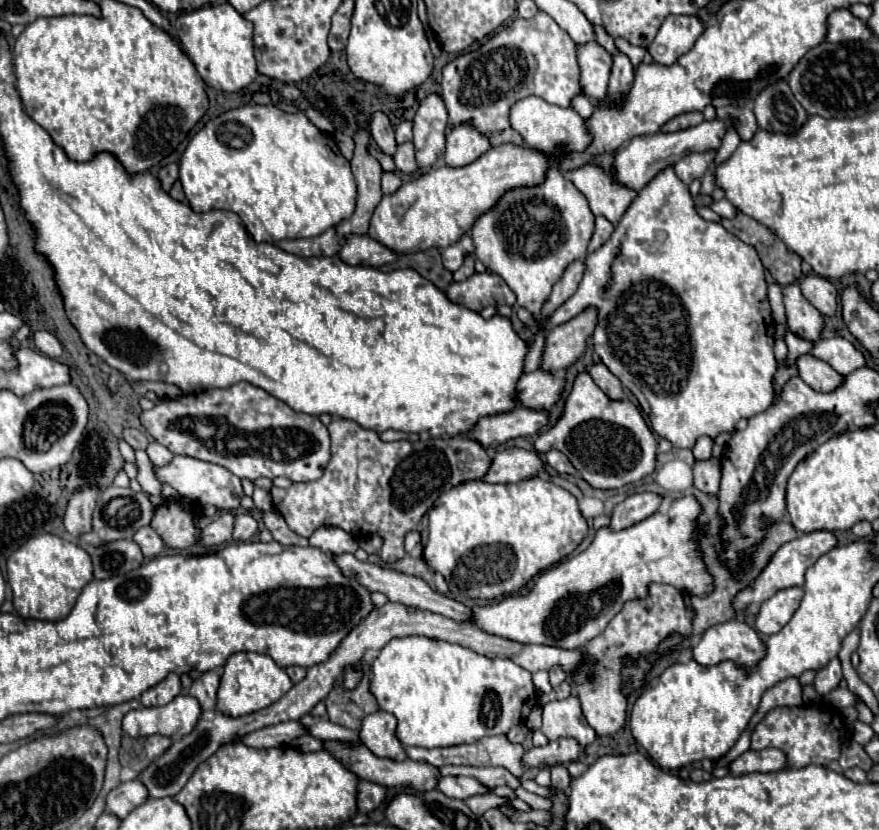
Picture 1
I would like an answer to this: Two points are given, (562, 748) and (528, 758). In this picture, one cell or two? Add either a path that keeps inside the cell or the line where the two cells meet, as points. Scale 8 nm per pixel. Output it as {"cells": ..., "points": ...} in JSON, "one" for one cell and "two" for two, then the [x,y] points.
{"cells":"one","points":[[563,751]]}

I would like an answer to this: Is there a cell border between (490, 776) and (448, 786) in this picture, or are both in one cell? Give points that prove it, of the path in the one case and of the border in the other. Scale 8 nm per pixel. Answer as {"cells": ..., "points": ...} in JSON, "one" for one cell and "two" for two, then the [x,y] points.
{"cells":"two","points":[[439,777],[449,775],[474,777],[475,779],[478,779],[483,785],[486,785],[489,788]]}

